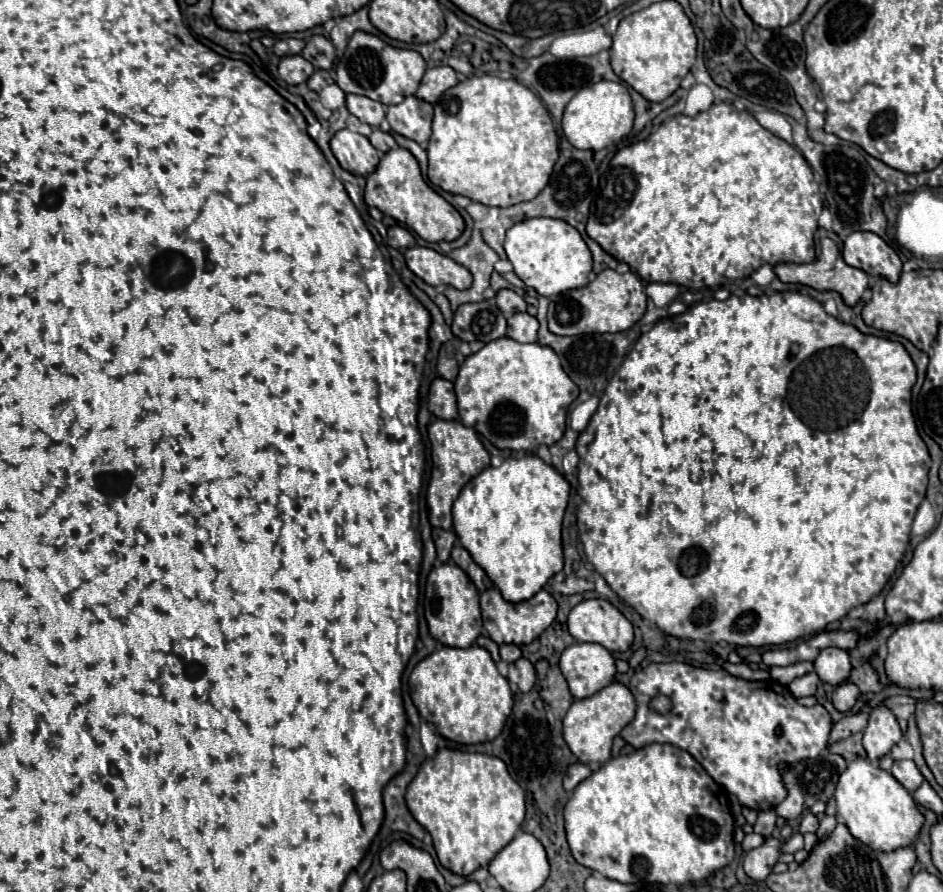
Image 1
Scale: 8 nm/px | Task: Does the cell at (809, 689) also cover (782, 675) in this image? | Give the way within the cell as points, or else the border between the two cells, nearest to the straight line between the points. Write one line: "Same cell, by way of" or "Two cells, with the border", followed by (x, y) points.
Two cells, with the border (788, 686), (792, 681), (794, 681), (794, 679), (797, 679), (798, 677), (803, 677), (808, 673), (815, 672)

